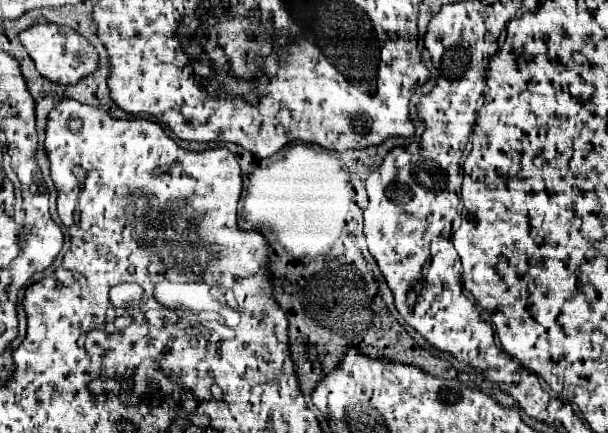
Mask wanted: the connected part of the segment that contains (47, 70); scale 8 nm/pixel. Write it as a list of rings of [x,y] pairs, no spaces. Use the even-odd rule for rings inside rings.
[[[53,23],[33,25],[19,35],[19,41],[25,47],[25,51],[29,53],[29,57],[33,59],[37,71],[51,83],[71,85],[71,83],[77,83],[81,77],[91,75],[97,69],[99,55],[95,51],[95,47],[85,37],[81,37],[73,31],[67,31],[61,25],[53,25]]]

